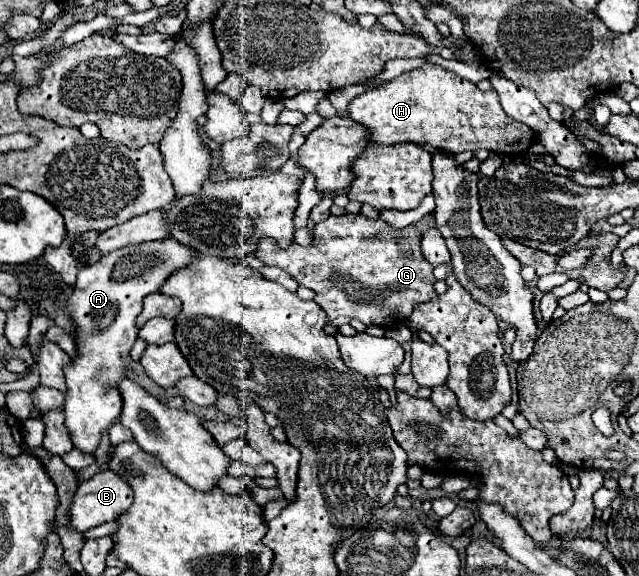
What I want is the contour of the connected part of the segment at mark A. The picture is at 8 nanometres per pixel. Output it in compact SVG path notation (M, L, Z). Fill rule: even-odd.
M176 239L140 243L100 257L98 263L78 273L74 293L68 299L66 313L78 325L78 355L66 367L66 429L76 449L94 455L102 433L122 411L118 381L124 375L128 353L138 337L136 317L142 311L142 299L162 287L162 283L180 267L186 267L196 251Z

